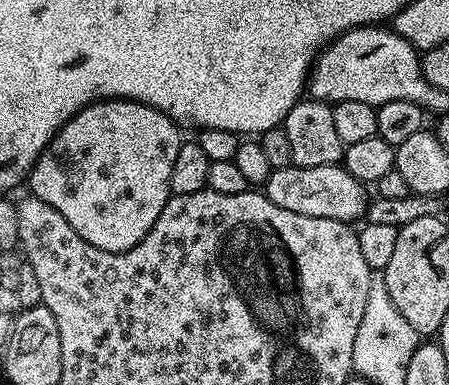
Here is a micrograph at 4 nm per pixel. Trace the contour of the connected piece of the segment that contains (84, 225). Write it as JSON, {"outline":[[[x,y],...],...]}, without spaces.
{"outline":[[[98,100],[96,104],[88,104],[73,118],[69,118],[69,122],[65,122],[65,126],[61,126],[61,130],[51,139],[49,146],[37,158],[35,165],[31,167],[29,177],[30,195],[55,208],[57,214],[61,214],[61,218],[65,218],[65,222],[69,222],[69,226],[87,244],[92,244],[105,252],[127,252],[133,246],[141,243],[145,234],[153,226],[153,222],[157,222],[161,210],[165,210],[168,200],[172,197],[169,177],[173,174],[173,161],[177,158],[177,150],[181,143],[179,132],[181,132],[180,125],[168,118],[164,112],[153,106],[138,104],[136,100]]]}

